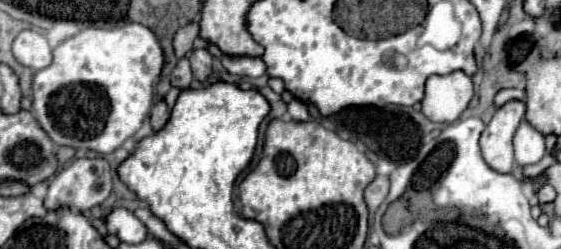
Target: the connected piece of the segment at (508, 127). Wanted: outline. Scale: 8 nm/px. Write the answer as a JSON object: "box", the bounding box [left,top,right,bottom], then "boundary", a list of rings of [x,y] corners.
{"box":[480,102,526,174],"boundary":[[[508,102],[496,110],[494,118],[486,126],[480,136],[480,148],[486,164],[500,174],[512,172],[514,152],[512,152],[512,136],[524,118],[526,104],[524,102]]]}

